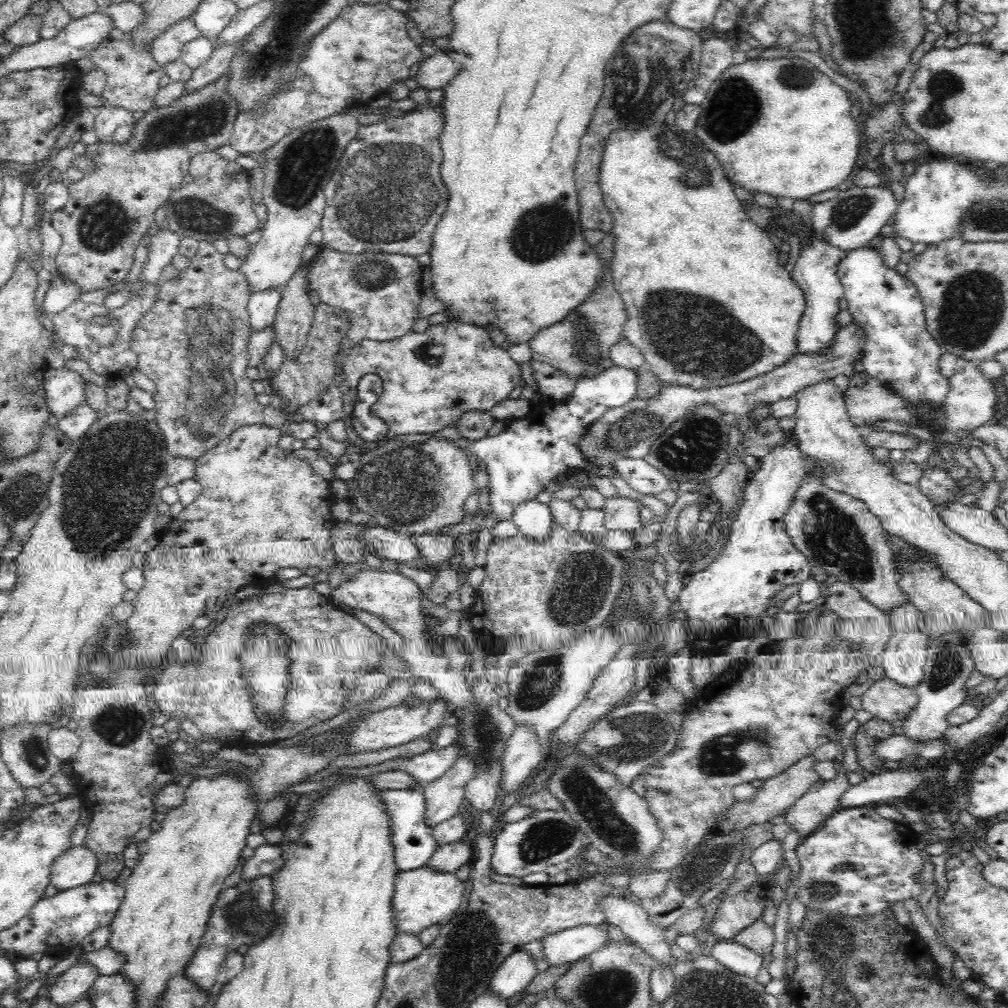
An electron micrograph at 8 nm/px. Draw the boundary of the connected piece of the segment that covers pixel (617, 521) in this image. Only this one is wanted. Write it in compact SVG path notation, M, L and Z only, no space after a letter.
M626 497L605 499L601 508L604 513L605 525L608 531L626 531L632 533L642 528L640 522L640 503Z

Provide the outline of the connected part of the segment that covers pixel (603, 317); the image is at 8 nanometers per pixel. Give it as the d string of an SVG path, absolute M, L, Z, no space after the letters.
M605 270L602 272L602 277L597 280L597 286L594 287L593 293L588 298L585 298L585 301L580 306L577 306L560 322L543 328L531 338L529 341L531 360L546 363L561 370L562 373L572 377L574 382L578 382L580 378L594 377L612 366L609 350L612 350L612 346L623 337L624 323L625 308L622 297L613 286L611 270Z

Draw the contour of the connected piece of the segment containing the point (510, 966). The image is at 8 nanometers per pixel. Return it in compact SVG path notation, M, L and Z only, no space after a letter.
M522 946L498 966L489 988L498 996L508 999L522 993L538 972L530 952Z

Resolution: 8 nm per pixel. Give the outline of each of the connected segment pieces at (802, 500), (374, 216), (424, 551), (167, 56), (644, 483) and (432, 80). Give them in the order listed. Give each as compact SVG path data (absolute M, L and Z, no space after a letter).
M819 480L802 481L783 521L793 545L808 558L811 566L820 566L828 576L834 574L838 580L850 584L880 611L889 613L898 606L910 603L909 596L898 584L899 576L892 565L893 547L889 544L888 533L883 529L881 520L870 512L865 502L840 491L830 490Z
M419 106L419 111L412 110L405 115L396 118L385 119L374 126L361 126L357 131L357 136L349 143L348 150L340 156L339 165L336 168L335 174L332 174L328 184L325 186L325 196L327 207L324 211L324 216L321 223L323 231L323 244L332 250L336 250L346 254L362 254L362 253L384 253L384 254L401 254L409 257L418 257L423 254L428 254L430 247L433 245L433 234L436 230L436 222L440 222L446 204L448 204L448 190L441 181L440 168L444 162L444 153L442 153L440 145L440 136L442 131L443 116L436 112L431 107Z
M419 535L414 544L419 557L410 566L434 571L438 566L457 554L458 538L444 535Z
M193 17L175 22L151 42L152 56L162 66L167 65L168 62L181 58L182 47L200 35Z
M629 456L617 458L612 467L630 488L645 494L658 494L668 489L670 477L656 470L645 459L630 458Z
M445 52L424 57L419 63L415 80L421 88L428 90L443 89L461 70Z

